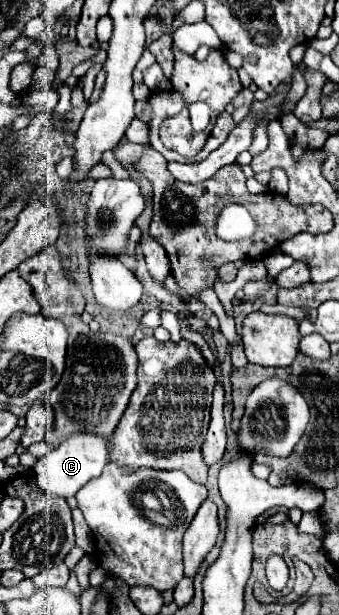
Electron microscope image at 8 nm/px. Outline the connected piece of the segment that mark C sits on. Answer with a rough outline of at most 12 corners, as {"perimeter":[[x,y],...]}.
{"perimeter":[[67,437],[37,459],[37,485],[73,497],[109,463],[103,437]]}

